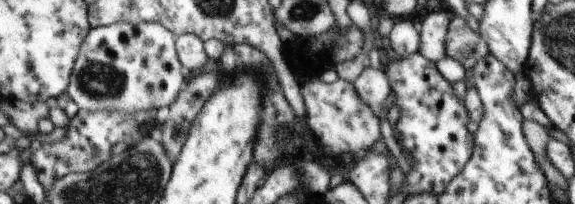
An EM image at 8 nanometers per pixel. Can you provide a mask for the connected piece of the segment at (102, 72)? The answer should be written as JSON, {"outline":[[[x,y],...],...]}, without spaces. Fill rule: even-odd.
{"outline":[[[120,22],[113,25],[108,25],[100,28],[93,28],[90,31],[88,38],[85,40],[85,44],[82,46],[81,56],[77,60],[77,66],[73,74],[72,85],[69,88],[69,95],[77,103],[81,110],[89,110],[90,112],[98,112],[101,110],[119,110],[120,112],[127,112],[128,114],[136,114],[136,112],[150,112],[150,110],[159,110],[160,108],[173,107],[174,104],[181,99],[182,91],[188,85],[188,78],[184,78],[182,70],[184,70],[184,64],[180,58],[177,49],[177,34],[174,34],[172,30],[166,28],[164,24],[160,23],[140,23],[135,25],[134,23]]]}

